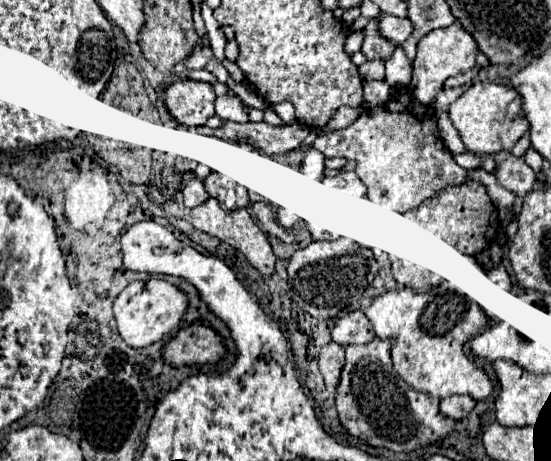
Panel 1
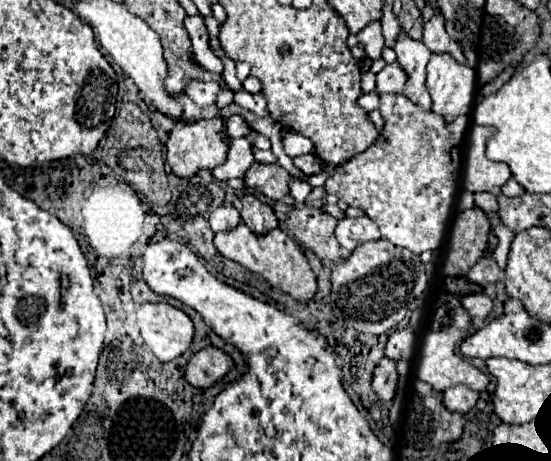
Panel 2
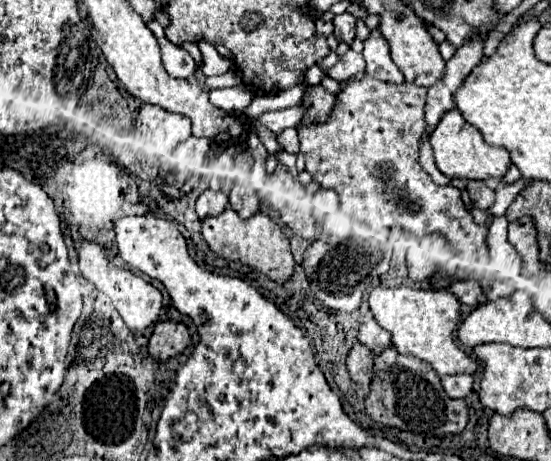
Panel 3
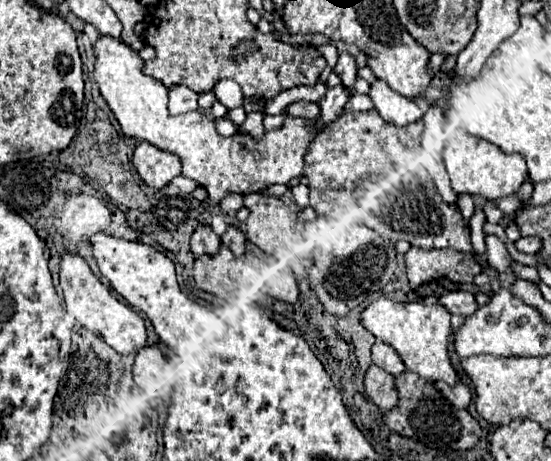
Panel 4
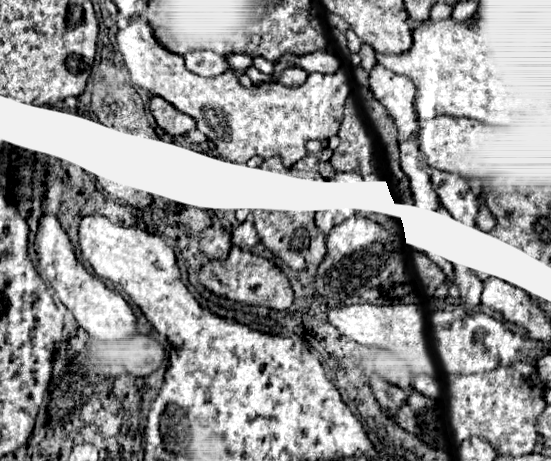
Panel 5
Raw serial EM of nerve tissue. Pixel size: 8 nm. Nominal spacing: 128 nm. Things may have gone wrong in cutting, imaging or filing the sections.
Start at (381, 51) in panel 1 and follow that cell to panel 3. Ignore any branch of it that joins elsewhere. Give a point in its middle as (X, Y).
(369, 150)

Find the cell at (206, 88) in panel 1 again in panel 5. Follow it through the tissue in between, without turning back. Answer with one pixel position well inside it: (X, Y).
(176, 124)

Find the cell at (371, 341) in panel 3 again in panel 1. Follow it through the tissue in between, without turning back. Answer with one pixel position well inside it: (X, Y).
(354, 327)

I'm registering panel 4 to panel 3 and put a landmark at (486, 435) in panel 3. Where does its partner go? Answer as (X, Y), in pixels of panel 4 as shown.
(496, 445)

